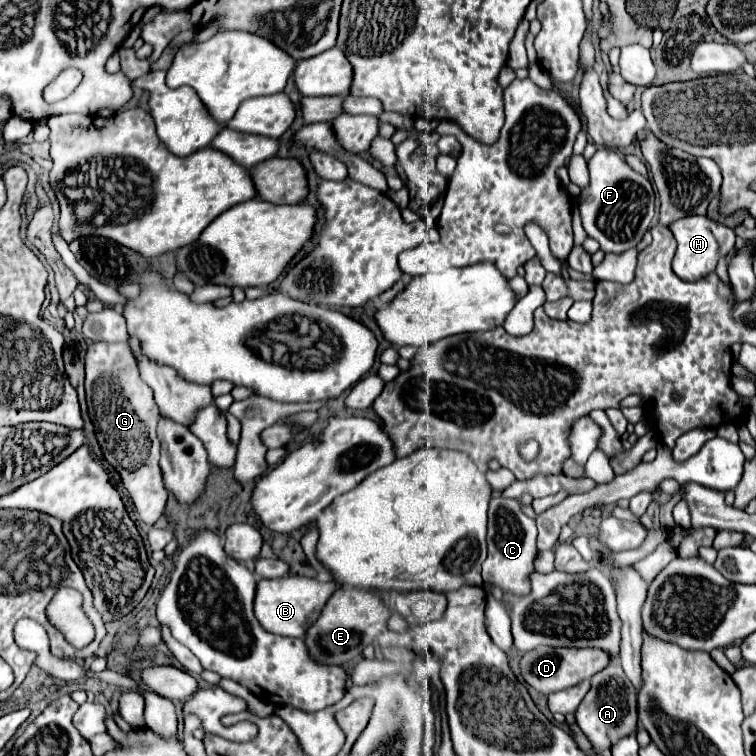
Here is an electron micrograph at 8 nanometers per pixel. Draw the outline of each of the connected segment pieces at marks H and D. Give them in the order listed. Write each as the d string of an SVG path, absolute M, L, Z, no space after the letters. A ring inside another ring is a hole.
M687 216L669 226L677 240L677 254L673 258L673 272L689 282L695 282L717 268L717 262L735 248L735 232L707 216Z
M539 646L527 652L521 658L521 676L529 686L539 690L541 694L551 694L569 686L575 686L583 680L589 680L593 674L607 668L613 660L601 648L551 648Z

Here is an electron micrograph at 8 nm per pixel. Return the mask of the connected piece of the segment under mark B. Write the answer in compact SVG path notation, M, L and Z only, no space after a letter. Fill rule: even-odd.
M283 576L273 580L259 580L257 582L257 596L255 596L255 616L267 632L279 636L293 636L303 638L307 628L315 624L319 612L323 612L327 600L337 590L335 582L321 582L317 578L305 576Z

